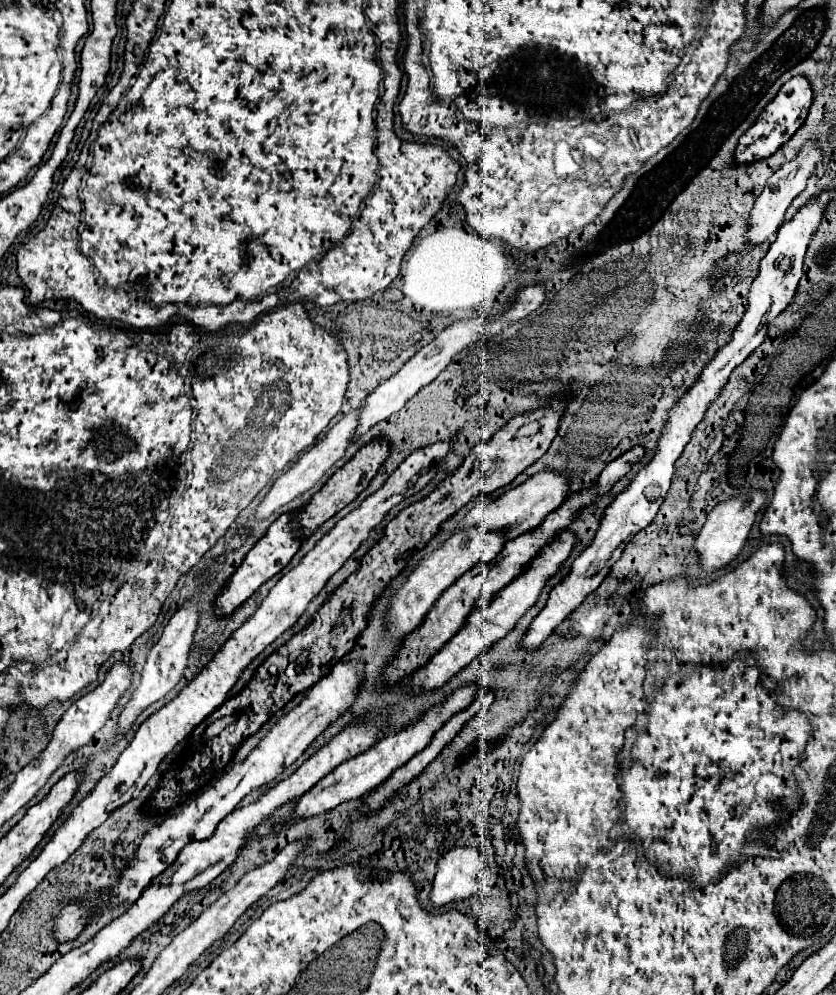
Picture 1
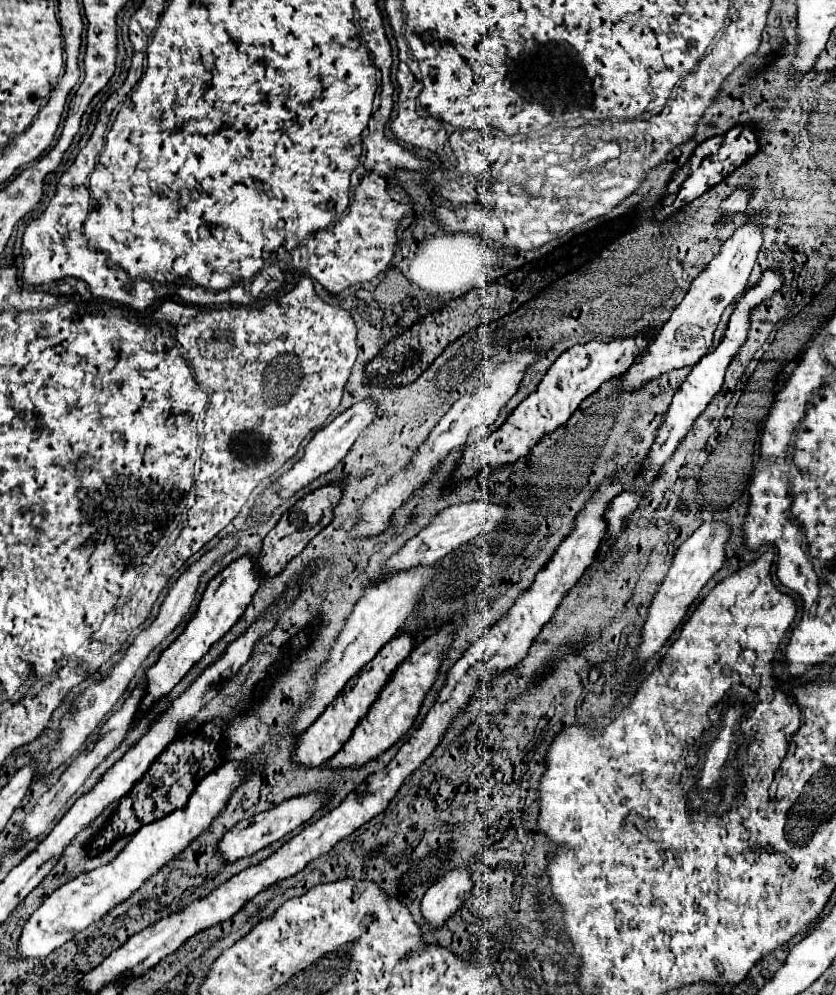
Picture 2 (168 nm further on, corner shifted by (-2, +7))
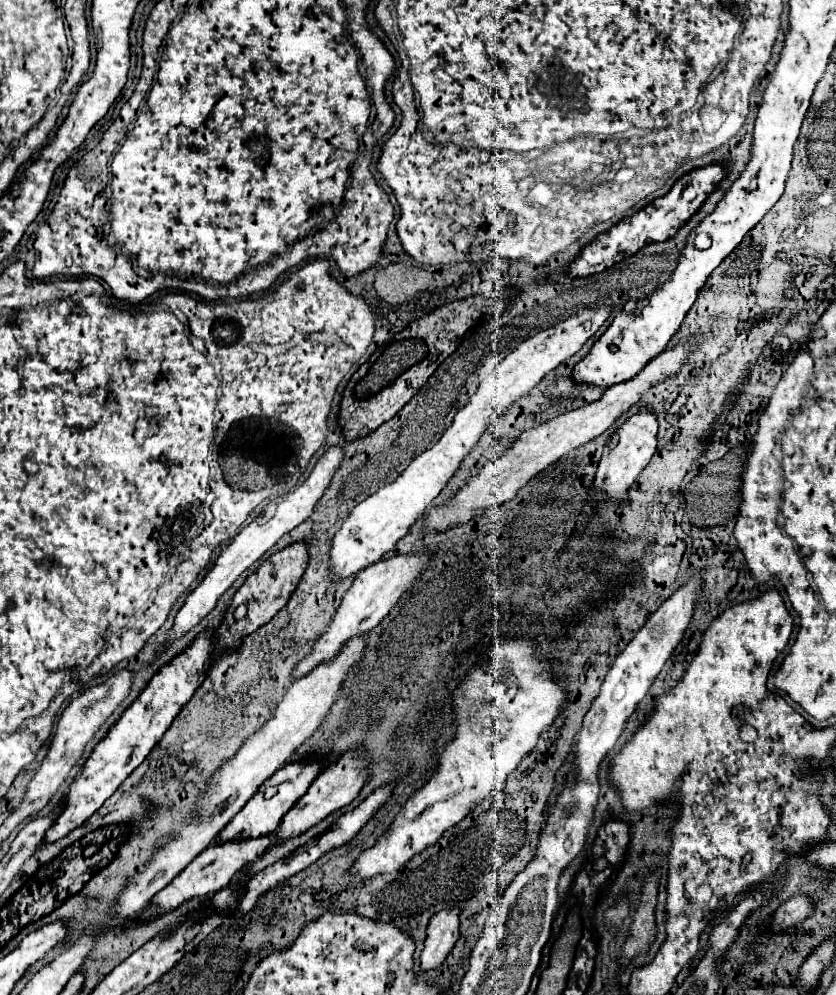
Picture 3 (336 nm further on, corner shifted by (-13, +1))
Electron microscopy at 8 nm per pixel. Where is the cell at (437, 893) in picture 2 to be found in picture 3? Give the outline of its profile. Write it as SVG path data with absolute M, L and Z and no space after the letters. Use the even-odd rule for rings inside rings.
M448 909L440 911L430 919L428 925L428 937L424 941L424 949L420 953L420 969L430 971L438 969L448 953L452 951L454 943L460 937L460 921L458 921L458 909Z

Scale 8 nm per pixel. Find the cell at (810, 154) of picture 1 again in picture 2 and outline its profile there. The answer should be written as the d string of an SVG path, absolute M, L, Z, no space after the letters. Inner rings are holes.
M763 209L759 211L747 211L749 221L743 223L723 245L721 251L715 255L715 259L705 267L705 271L693 279L691 289L687 291L685 299L681 305L673 311L671 319L661 327L653 347L643 355L643 359L635 365L625 375L623 389L639 389L645 381L655 379L671 369L679 367L691 367L695 365L705 353L709 353L709 347L713 343L713 331L721 319L721 313L725 311L727 305L731 305L745 289L747 289L747 279L749 273L757 261L757 253L763 245L763 223L757 221L757 217L763 215L763 219L769 219L769 211Z

